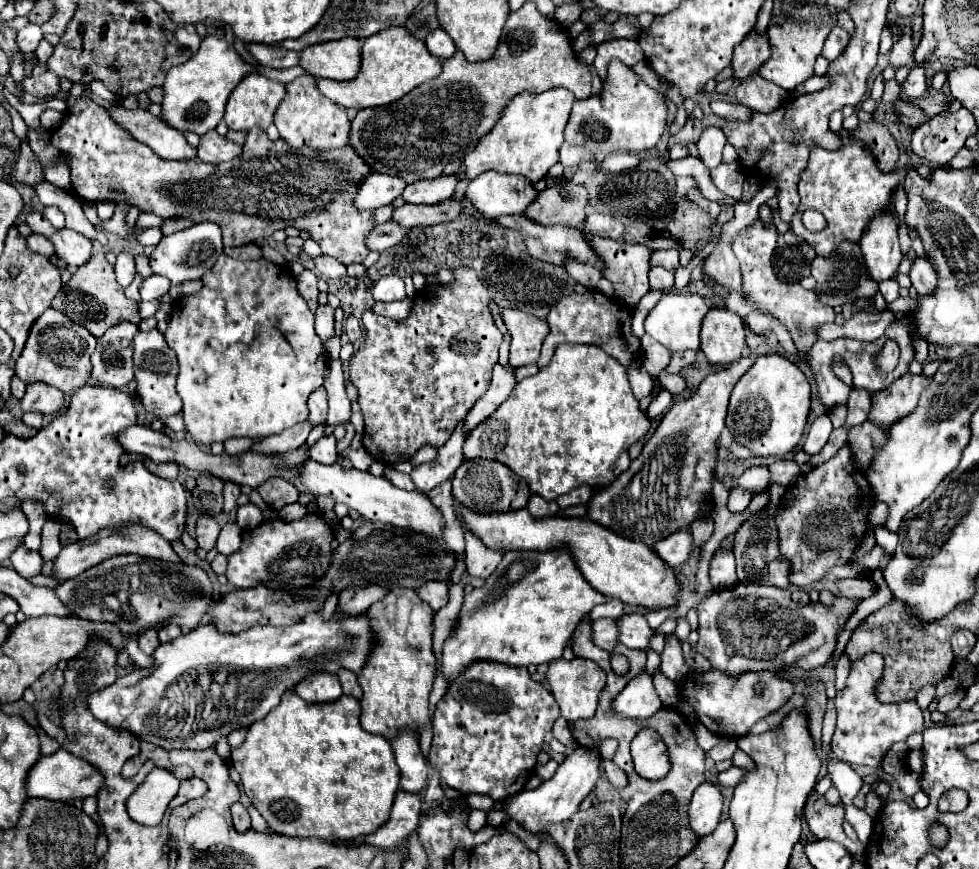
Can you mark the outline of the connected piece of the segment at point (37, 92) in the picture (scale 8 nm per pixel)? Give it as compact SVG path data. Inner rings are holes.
M46 70L40 76L28 76L28 78L24 78L22 86L24 86L24 92L28 92L32 96L50 98L50 96L56 96L56 92L60 92L58 82L60 82L60 78L52 70Z

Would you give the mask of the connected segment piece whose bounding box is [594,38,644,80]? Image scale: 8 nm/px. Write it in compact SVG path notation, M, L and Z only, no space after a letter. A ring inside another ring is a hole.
M614 38L598 44L594 66L602 80L606 78L606 68L612 58L622 60L626 66L634 66L636 62L644 60L644 52L640 50L640 44L636 42L636 38Z

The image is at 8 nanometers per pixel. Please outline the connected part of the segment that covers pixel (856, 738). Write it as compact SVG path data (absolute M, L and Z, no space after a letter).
M866 654L858 658L850 666L850 674L846 686L836 694L836 732L832 738L832 754L834 758L850 764L850 766L870 766L880 768L886 752L898 740L908 740L908 736L924 730L924 714L916 700L884 704L876 698L876 688L884 674L884 658L880 654Z

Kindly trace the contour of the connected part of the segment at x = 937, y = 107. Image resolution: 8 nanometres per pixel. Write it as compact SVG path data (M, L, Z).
M932 88L924 96L912 100L912 104L916 104L922 112L926 112L928 118L934 118L934 116L946 112L950 106L950 102L946 100L946 94L942 90L932 90Z

